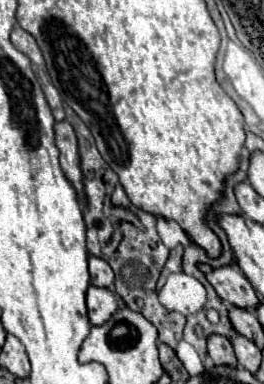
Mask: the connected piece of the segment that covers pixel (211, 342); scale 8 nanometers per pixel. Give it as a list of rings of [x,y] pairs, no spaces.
[[[209,335],[207,337],[207,353],[211,355],[213,363],[229,363],[229,365],[237,365],[235,359],[235,351],[231,347],[231,341],[223,335]]]

